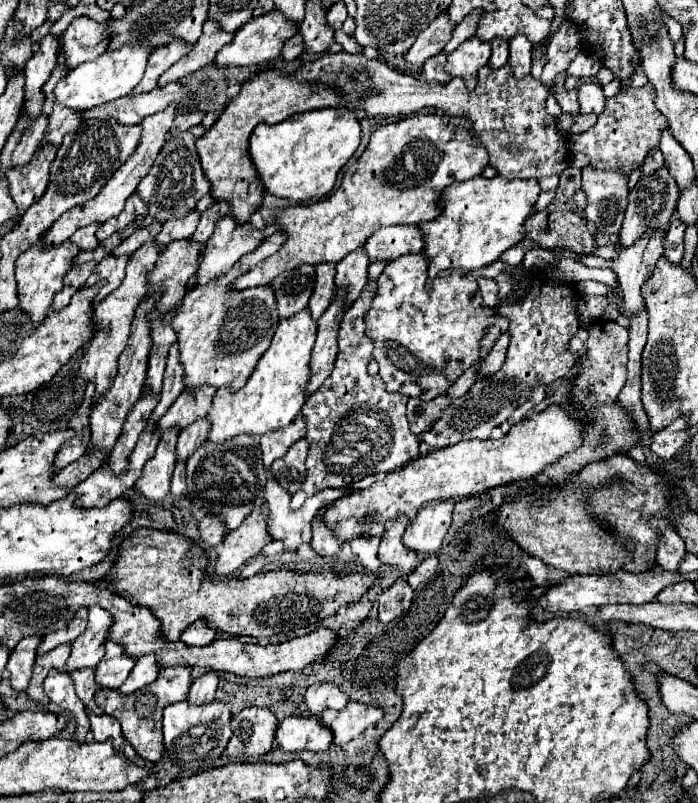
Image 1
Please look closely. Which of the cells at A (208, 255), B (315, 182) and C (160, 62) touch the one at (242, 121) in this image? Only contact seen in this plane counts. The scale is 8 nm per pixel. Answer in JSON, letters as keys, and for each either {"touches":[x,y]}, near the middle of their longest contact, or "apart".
{"A":{"touches":[236,221]},"B":{"touches":[277,123]},"C":"apart"}

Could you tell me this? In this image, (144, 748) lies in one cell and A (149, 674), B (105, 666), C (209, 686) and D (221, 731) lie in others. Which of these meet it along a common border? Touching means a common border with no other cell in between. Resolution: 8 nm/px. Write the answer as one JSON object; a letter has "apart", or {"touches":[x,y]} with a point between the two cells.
{"A":{"touches":[139,687]},"B":{"touches":[107,688]},"C":{"touches":[188,690]},"D":{"touches":[161,724]}}

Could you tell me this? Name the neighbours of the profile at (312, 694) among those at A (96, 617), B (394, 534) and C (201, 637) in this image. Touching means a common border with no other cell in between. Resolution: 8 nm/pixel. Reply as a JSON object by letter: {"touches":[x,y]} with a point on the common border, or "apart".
{"A":"apart","B":"apart","C":"apart"}

